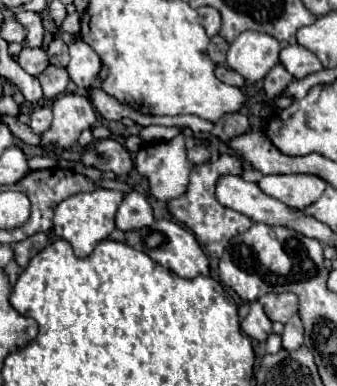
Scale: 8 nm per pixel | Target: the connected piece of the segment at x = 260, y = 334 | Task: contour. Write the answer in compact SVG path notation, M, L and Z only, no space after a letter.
M251 302L249 314L241 320L241 330L253 340L261 340L261 342L267 340L267 336L271 334L271 320L263 312L260 302Z

